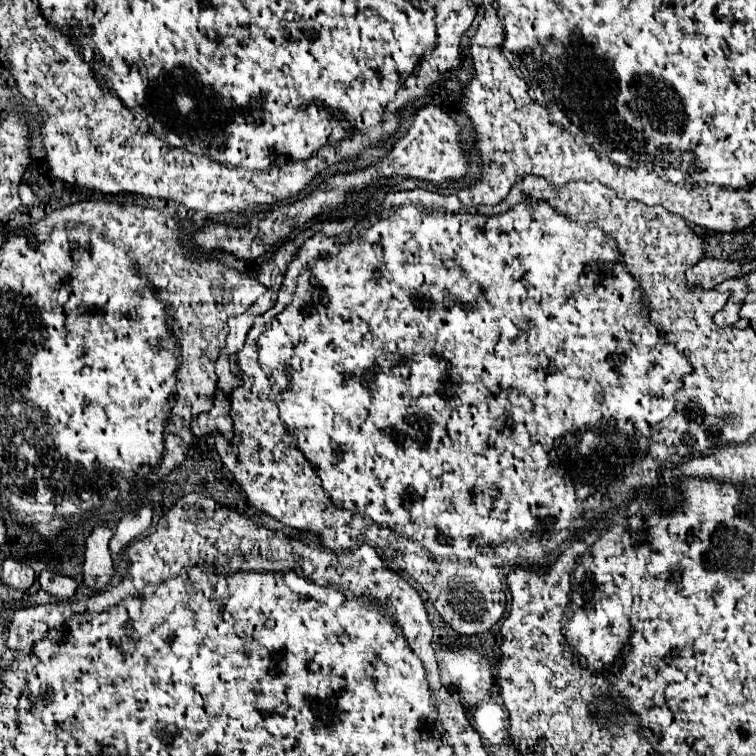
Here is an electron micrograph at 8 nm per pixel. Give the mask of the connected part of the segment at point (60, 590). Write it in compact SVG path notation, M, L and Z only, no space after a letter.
M43 570L39 574L39 584L41 588L55 596L55 598L61 598L61 600L69 600L75 596L75 590L77 590L77 582L75 578L69 578L69 576L59 576L57 572L53 570Z

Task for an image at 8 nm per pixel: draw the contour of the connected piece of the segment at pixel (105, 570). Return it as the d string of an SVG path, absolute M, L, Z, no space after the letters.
M103 524L103 526L97 526L85 542L83 582L93 592L107 588L113 576L113 560L109 552L111 536L113 536L113 528Z

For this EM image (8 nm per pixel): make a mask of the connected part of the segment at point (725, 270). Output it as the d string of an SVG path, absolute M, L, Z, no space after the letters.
M703 258L693 268L687 270L687 286L701 288L701 290L711 290L719 282L723 282L727 278L741 276L741 274L745 274L745 272L743 272L743 266L739 262Z

